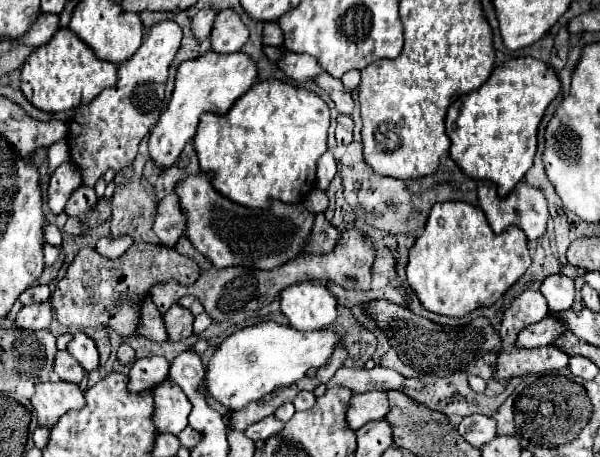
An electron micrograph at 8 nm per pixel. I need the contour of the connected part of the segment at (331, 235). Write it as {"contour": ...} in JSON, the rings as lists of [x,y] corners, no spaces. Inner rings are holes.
{"contour":[[[317,214],[315,216],[315,224],[313,224],[311,248],[307,248],[307,252],[313,252],[313,254],[333,252],[335,246],[339,244],[339,238],[341,238],[341,230],[337,226],[333,226],[325,218],[325,214]]]}

